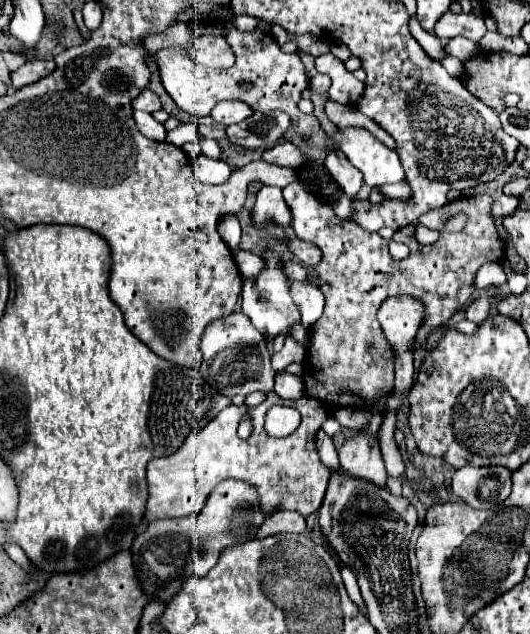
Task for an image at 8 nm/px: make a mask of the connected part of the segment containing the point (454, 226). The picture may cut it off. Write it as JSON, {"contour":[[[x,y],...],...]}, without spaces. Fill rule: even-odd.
{"contour":[[[457,214],[451,217],[442,232],[461,232],[466,224],[466,216],[464,214]]]}

